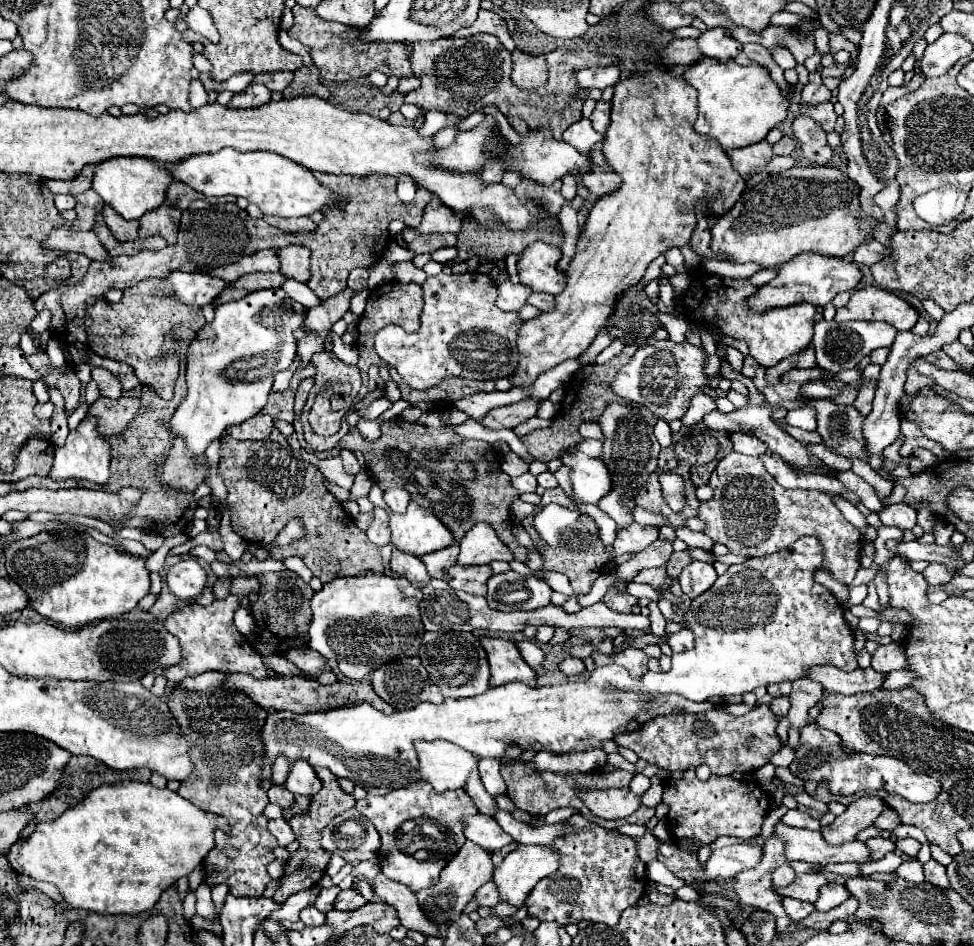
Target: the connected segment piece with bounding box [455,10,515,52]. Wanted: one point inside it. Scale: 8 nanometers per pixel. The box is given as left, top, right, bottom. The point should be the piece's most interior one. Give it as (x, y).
(490, 22)

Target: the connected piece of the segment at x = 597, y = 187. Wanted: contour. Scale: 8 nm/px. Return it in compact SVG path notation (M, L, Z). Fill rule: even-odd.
M593 150L589 154L589 158L591 158L591 170L581 174L581 180L589 188L589 192L593 192L599 198L599 196L603 196L603 194L607 194L611 190L617 190L621 178L615 176L615 172L611 172L607 168L601 152Z

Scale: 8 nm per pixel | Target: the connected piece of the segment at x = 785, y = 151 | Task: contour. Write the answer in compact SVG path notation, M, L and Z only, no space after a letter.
M783 136L777 144L773 144L773 154L775 156L789 156L795 148L795 142L789 136Z

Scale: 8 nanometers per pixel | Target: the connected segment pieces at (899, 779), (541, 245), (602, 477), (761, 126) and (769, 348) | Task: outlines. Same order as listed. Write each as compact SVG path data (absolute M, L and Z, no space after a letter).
M807 724L801 728L799 748L795 752L795 760L791 762L789 770L801 780L829 780L829 790L833 794L855 794L865 790L887 790L899 794L909 802L931 802L941 792L941 782L915 772L909 764L899 758L891 756L873 756L873 754L859 754L847 752L841 748L839 738L835 732L829 732L817 724Z
M533 242L523 250L517 262L521 284L533 292L547 292L557 296L565 288L565 276L557 270L561 250L545 242Z
M567 450L559 454L561 462L571 468L569 482L573 488L571 500L577 504L595 504L607 490L611 490L611 478L599 458L589 458L579 450Z
M699 58L693 66L685 68L683 78L699 92L699 118L695 122L695 132L715 138L725 152L761 142L771 128L785 120L789 102L779 86L769 78L767 68L759 64L739 66L733 60L715 62L711 58Z
M701 270L691 274L693 282L685 290L683 296L683 314L685 318L699 320L699 322L711 322L715 324L721 332L727 336L733 336L737 340L743 340L749 344L751 356L761 362L761 366L769 368L781 362L783 358L795 356L811 346L813 340L813 316L815 316L815 306L811 304L799 304L799 306L787 306L779 310L769 310L767 314L751 314L743 300L751 296L757 288L749 284L747 280L731 280L731 278L721 278L721 276L709 276Z

